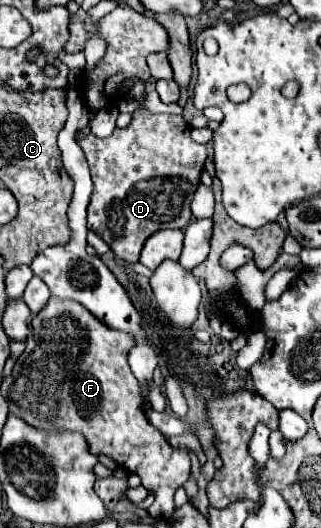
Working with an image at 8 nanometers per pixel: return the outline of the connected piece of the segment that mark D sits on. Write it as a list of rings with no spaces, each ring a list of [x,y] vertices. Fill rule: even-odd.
[[[139,109],[133,113],[131,125],[125,129],[115,129],[111,137],[99,139],[89,133],[77,143],[89,161],[93,179],[93,193],[87,207],[87,227],[101,235],[119,259],[137,263],[143,243],[151,233],[157,229],[185,229],[191,221],[189,203],[207,159],[207,149],[191,139],[191,125],[183,119],[183,115],[155,115]]]

